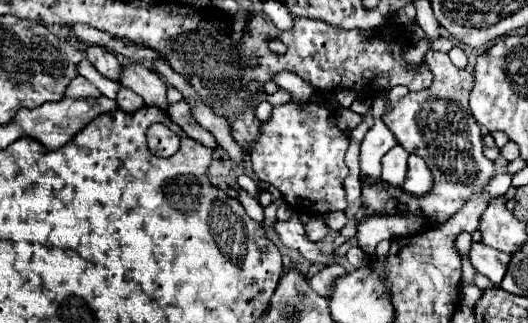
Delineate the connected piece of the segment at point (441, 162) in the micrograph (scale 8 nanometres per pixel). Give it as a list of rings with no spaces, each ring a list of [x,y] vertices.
[[[429,50],[425,54],[425,64],[433,74],[431,86],[419,92],[409,92],[397,102],[387,100],[383,122],[389,126],[399,144],[413,144],[413,152],[419,156],[431,154],[431,172],[435,178],[433,190],[427,196],[411,196],[401,188],[379,182],[363,188],[363,202],[371,212],[419,214],[441,224],[449,220],[471,194],[483,190],[495,174],[495,164],[483,156],[481,130],[469,110],[473,76],[467,70],[455,68],[443,52]]]

